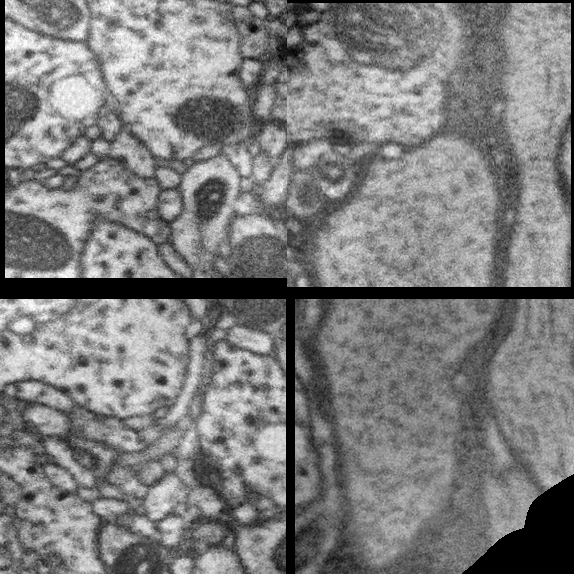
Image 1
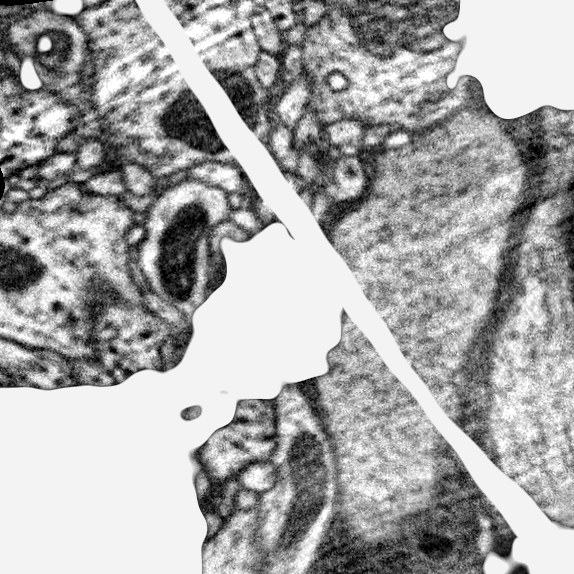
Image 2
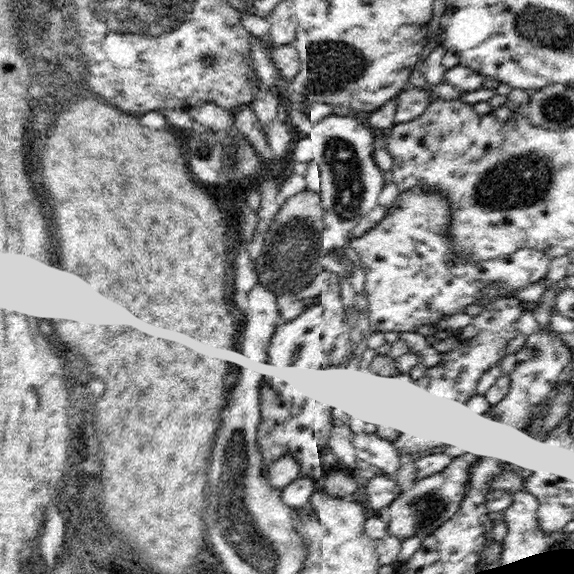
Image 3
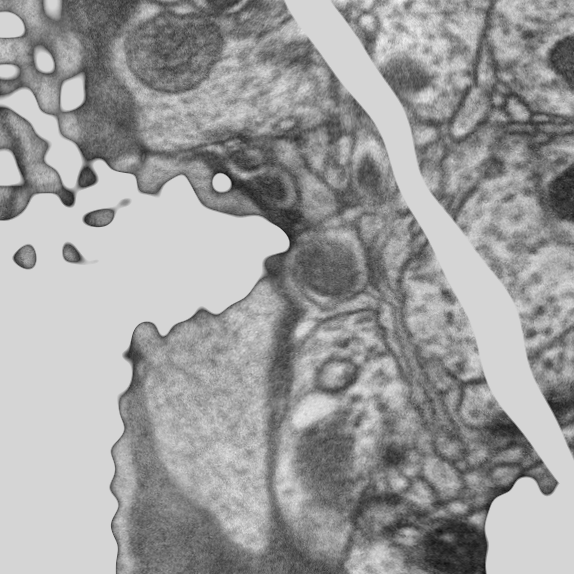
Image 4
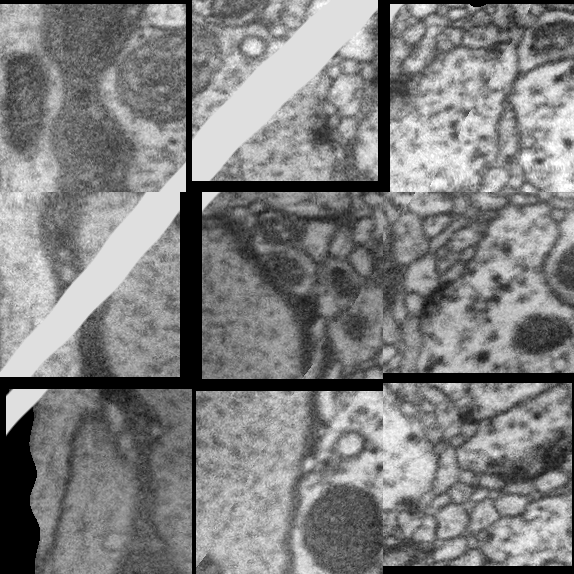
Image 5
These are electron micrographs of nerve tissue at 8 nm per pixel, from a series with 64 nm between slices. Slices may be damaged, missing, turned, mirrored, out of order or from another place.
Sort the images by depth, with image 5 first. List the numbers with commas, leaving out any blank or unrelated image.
5, 4, 1, 3, 2

